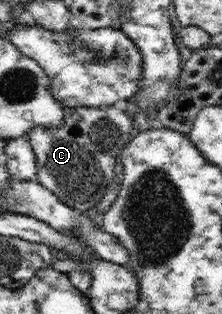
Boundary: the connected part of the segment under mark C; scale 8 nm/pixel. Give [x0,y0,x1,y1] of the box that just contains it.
[28,104,133,212]

